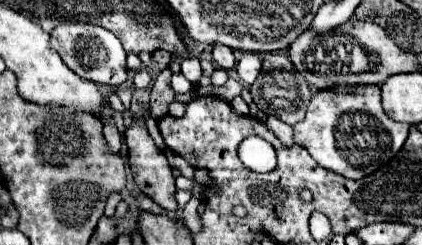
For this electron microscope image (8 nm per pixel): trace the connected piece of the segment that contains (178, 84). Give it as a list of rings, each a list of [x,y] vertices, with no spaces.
[[[174,74],[172,76],[172,88],[176,94],[186,94],[192,90],[192,84],[182,74]]]

